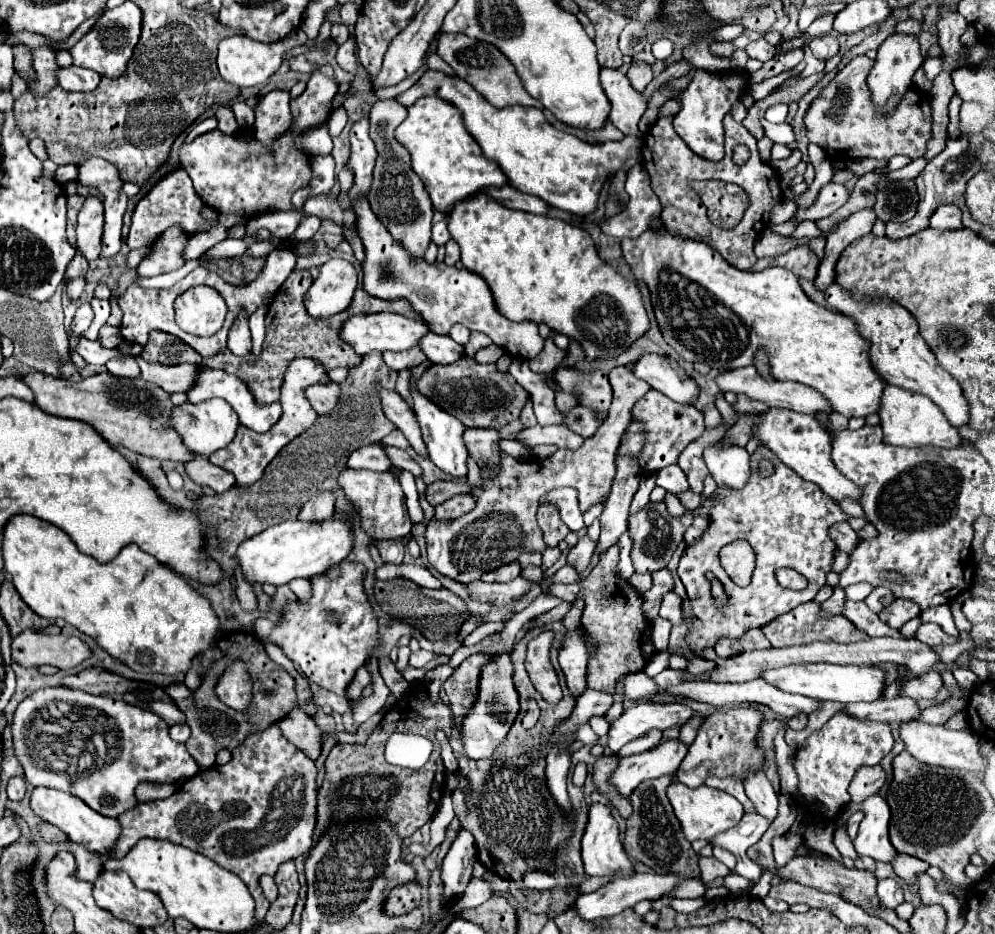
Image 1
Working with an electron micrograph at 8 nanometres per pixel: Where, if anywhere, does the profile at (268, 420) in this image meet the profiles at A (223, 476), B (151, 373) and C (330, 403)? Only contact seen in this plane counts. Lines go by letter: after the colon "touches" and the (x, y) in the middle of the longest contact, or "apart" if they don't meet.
A: apart
B: touches (193, 381)
C: apart

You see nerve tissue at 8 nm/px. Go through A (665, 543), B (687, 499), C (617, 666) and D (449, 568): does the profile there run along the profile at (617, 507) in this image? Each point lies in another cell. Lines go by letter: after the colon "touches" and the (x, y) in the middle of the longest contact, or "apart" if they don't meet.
A: touches (627, 522)
B: apart
C: touches (607, 548)
D: touches (614, 459)

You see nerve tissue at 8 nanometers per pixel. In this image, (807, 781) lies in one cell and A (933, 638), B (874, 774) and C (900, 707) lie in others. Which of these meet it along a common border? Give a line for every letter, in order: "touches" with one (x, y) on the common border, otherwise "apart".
A: apart
B: touches (853, 777)
C: touches (862, 720)

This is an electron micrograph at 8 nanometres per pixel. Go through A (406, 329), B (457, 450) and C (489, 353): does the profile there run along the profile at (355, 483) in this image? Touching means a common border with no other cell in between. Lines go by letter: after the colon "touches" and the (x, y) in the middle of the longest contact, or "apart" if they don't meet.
A: apart
B: apart
C: apart

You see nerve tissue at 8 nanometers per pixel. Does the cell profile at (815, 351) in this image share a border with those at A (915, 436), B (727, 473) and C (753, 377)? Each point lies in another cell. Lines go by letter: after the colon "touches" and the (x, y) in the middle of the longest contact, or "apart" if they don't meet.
A: touches (880, 397)
B: apart
C: touches (807, 386)

